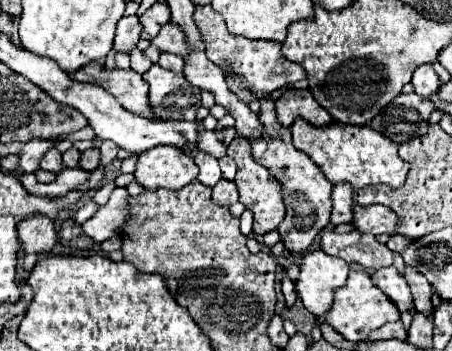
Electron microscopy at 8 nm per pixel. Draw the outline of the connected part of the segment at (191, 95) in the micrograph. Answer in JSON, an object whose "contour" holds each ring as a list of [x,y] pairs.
{"contour":[[[154,64],[144,72],[144,80],[150,86],[148,100],[154,116],[162,120],[196,120],[194,114],[200,108],[200,88],[194,88],[182,74]]]}

